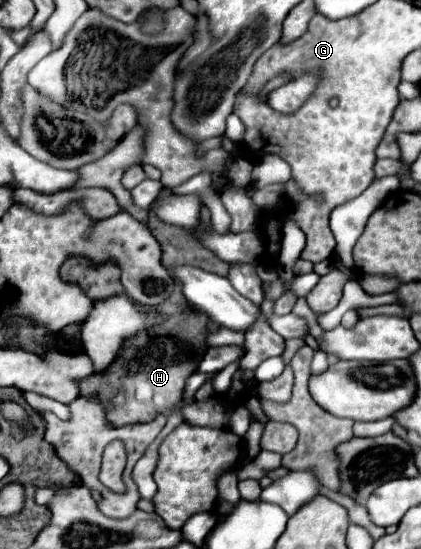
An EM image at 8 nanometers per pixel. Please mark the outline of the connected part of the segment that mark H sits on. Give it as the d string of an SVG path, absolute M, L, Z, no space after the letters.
M180 285L170 299L158 305L158 313L164 315L160 325L148 327L136 337L122 343L118 357L100 373L92 373L80 379L80 397L94 397L108 413L112 427L126 423L146 423L158 413L168 413L180 399L186 379L196 371L202 353L206 351L208 317L200 311L186 309L186 299Z

